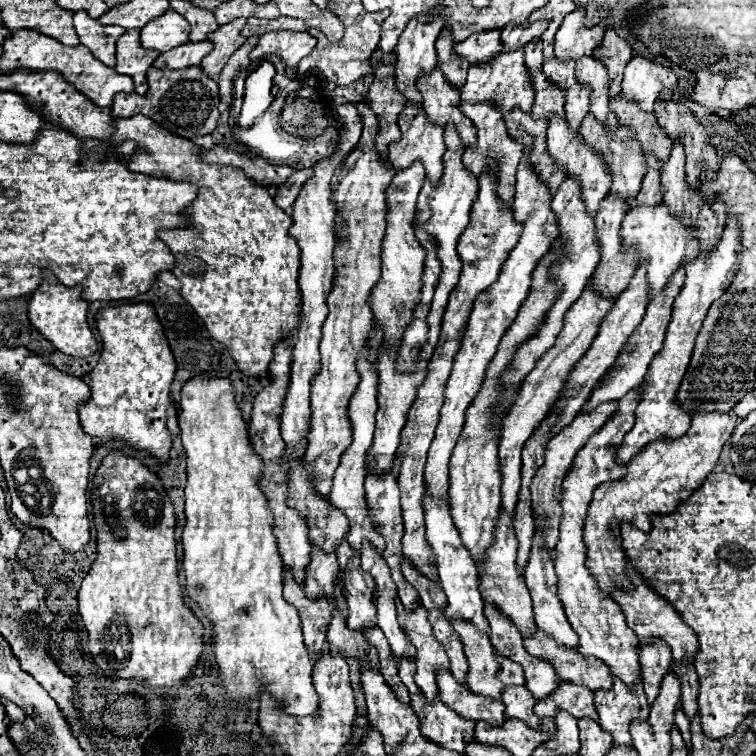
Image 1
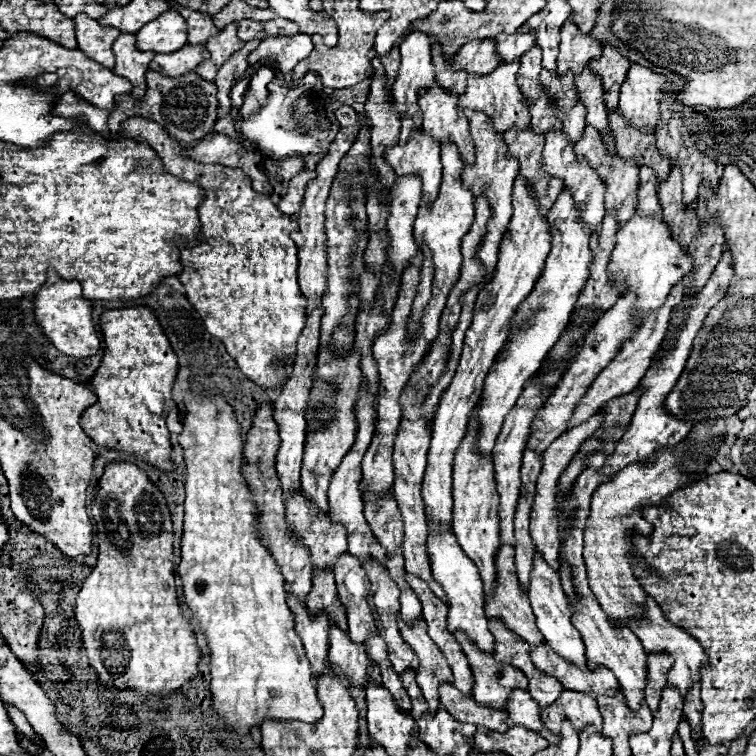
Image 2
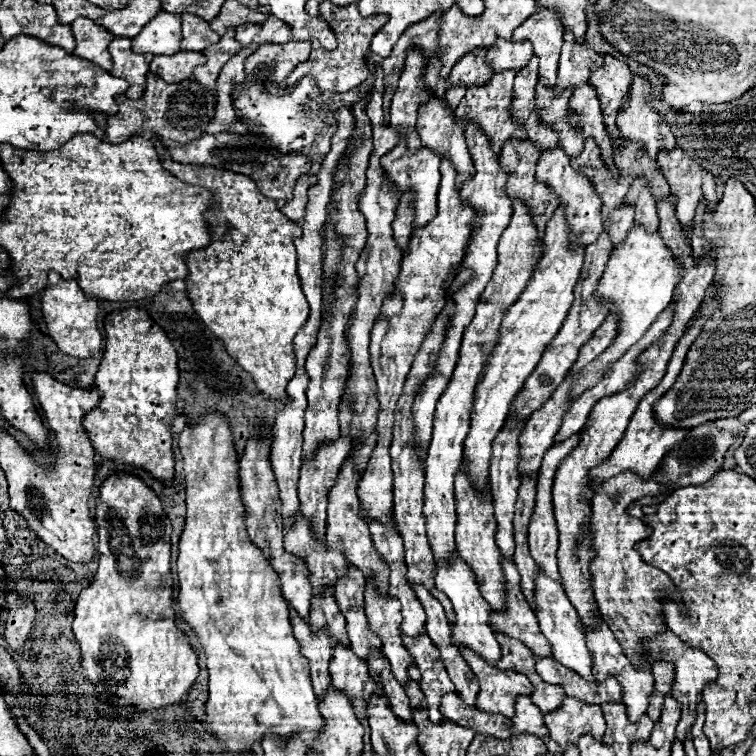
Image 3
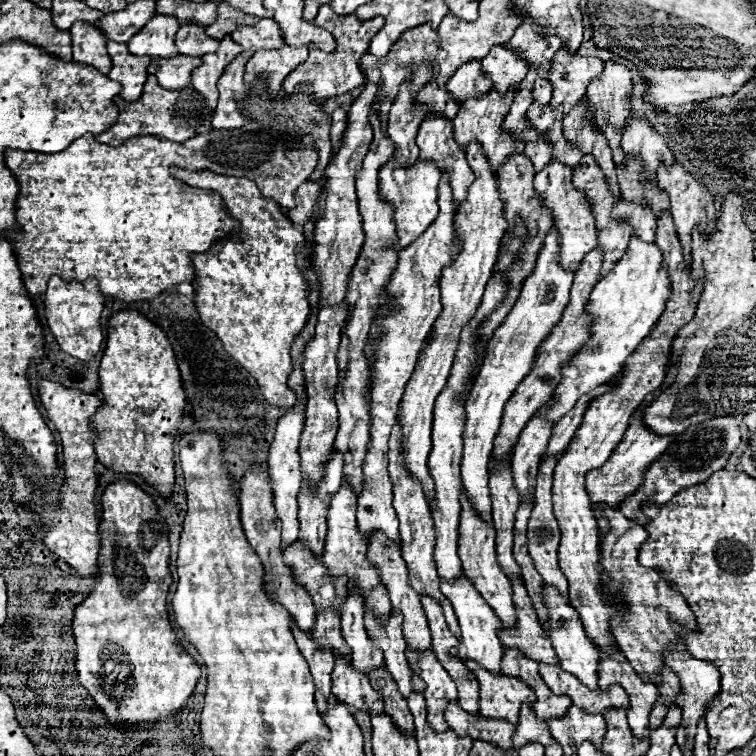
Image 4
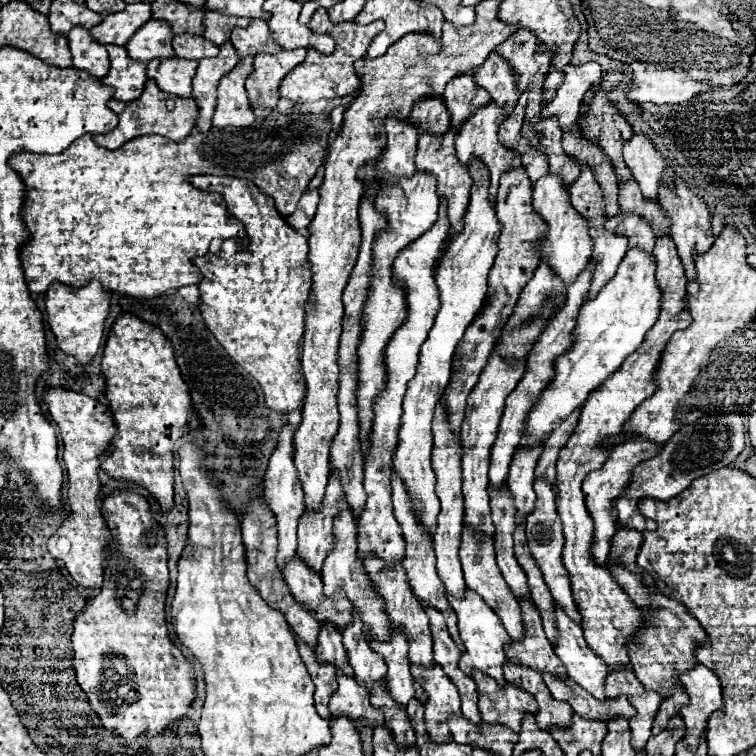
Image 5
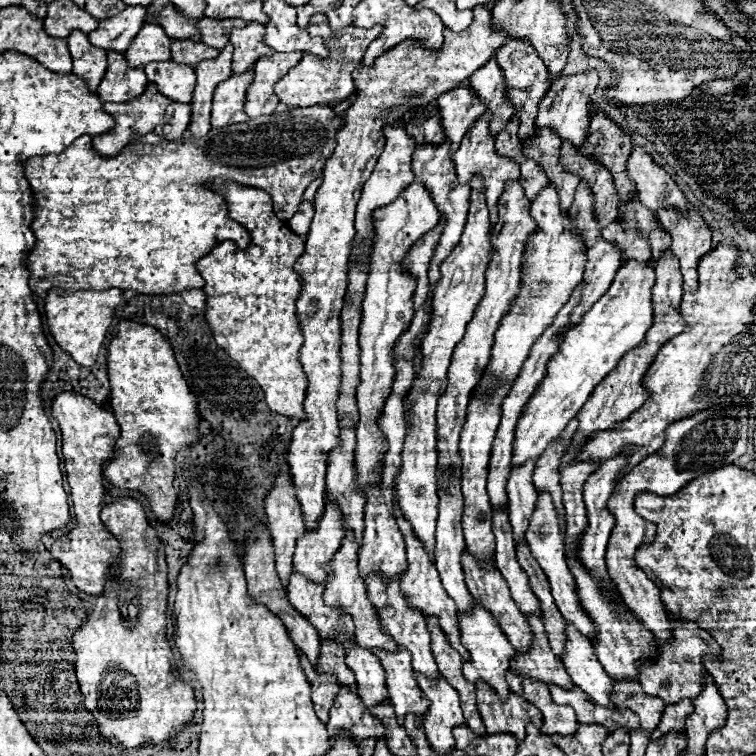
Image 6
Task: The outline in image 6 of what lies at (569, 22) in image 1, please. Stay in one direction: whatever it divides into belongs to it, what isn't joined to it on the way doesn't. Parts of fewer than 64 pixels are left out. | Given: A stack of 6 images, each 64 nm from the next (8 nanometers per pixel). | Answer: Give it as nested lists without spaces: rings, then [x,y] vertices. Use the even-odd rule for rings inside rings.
[[[584,70],[580,74],[572,74],[572,76],[560,76],[554,78],[548,92],[544,94],[544,98],[540,100],[538,106],[538,116],[536,116],[536,126],[550,126],[554,128],[562,140],[570,140],[576,146],[584,144],[586,138],[586,130],[588,130],[588,100],[590,96],[596,92],[598,86],[598,70]]]

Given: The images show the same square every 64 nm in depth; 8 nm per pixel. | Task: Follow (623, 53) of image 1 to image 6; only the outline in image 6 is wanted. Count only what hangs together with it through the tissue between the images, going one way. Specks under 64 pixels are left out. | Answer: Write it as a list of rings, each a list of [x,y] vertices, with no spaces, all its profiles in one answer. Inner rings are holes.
[[[594,112],[590,116],[586,146],[594,148],[592,154],[610,170],[614,184],[618,188],[620,202],[630,198],[636,190],[626,172],[626,160],[632,150],[630,134],[626,134],[614,120],[604,112]]]

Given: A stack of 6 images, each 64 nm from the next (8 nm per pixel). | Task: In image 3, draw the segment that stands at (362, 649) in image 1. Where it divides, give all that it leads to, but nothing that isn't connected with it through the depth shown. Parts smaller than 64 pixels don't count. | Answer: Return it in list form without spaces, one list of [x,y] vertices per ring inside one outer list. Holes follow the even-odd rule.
[[[340,642],[334,644],[330,676],[332,676],[334,688],[346,692],[348,696],[358,696],[366,702],[372,692],[380,692],[380,688],[374,688],[370,684],[368,664],[362,658],[356,658],[356,654],[350,650],[350,646],[344,646]]]

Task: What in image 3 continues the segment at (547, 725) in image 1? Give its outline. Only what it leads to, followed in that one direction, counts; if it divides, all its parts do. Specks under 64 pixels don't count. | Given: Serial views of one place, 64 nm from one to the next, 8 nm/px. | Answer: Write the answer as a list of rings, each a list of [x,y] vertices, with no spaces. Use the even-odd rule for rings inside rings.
[[[518,696],[516,706],[514,706],[514,718],[512,718],[512,732],[528,732],[538,738],[542,738],[548,744],[548,752],[560,754],[562,748],[548,738],[548,728],[544,726],[540,708],[528,698],[528,696]],[[552,744],[552,746],[550,746]]]

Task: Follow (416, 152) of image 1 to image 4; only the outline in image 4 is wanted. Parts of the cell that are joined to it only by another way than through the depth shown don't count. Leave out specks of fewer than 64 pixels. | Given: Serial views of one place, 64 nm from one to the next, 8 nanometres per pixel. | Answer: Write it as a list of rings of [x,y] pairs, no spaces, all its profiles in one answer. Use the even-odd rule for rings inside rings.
[[[392,156],[382,168],[380,168],[380,196],[394,204],[394,220],[396,220],[396,232],[398,232],[398,248],[408,246],[412,240],[416,240],[438,216],[438,182],[440,182],[440,170],[436,162],[430,160],[416,160],[412,166],[394,166],[396,156]]]

